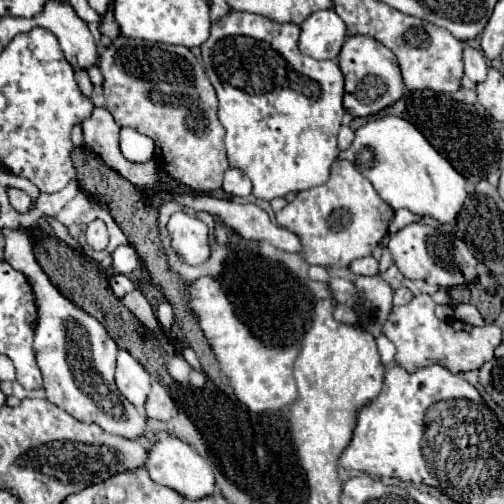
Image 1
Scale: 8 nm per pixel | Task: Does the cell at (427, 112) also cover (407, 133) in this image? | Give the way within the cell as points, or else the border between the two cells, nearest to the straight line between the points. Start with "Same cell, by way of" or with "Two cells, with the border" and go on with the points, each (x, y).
Two cells, with the border (386, 115), (397, 115), (407, 119), (410, 123), (416, 124), (416, 127), (419, 127), (420, 131), (424, 132), (426, 139), (453, 165)

